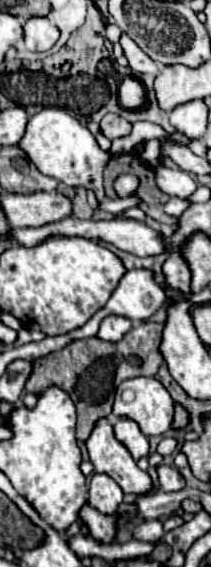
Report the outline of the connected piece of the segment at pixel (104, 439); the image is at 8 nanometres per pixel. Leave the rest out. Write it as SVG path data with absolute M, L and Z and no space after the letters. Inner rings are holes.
M102 417L100 421L96 421L86 441L86 449L94 471L110 475L122 487L124 493L144 495L152 487L150 475L136 465L128 449L114 437L108 419Z

